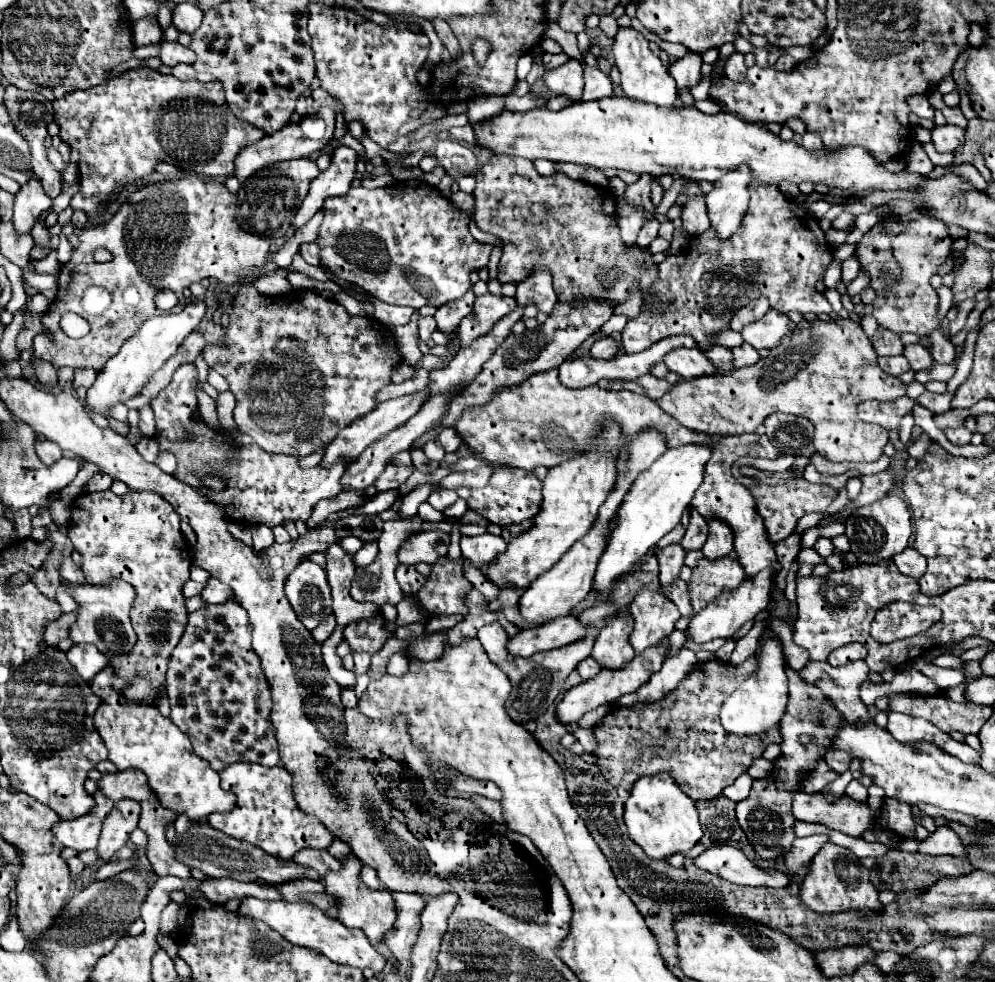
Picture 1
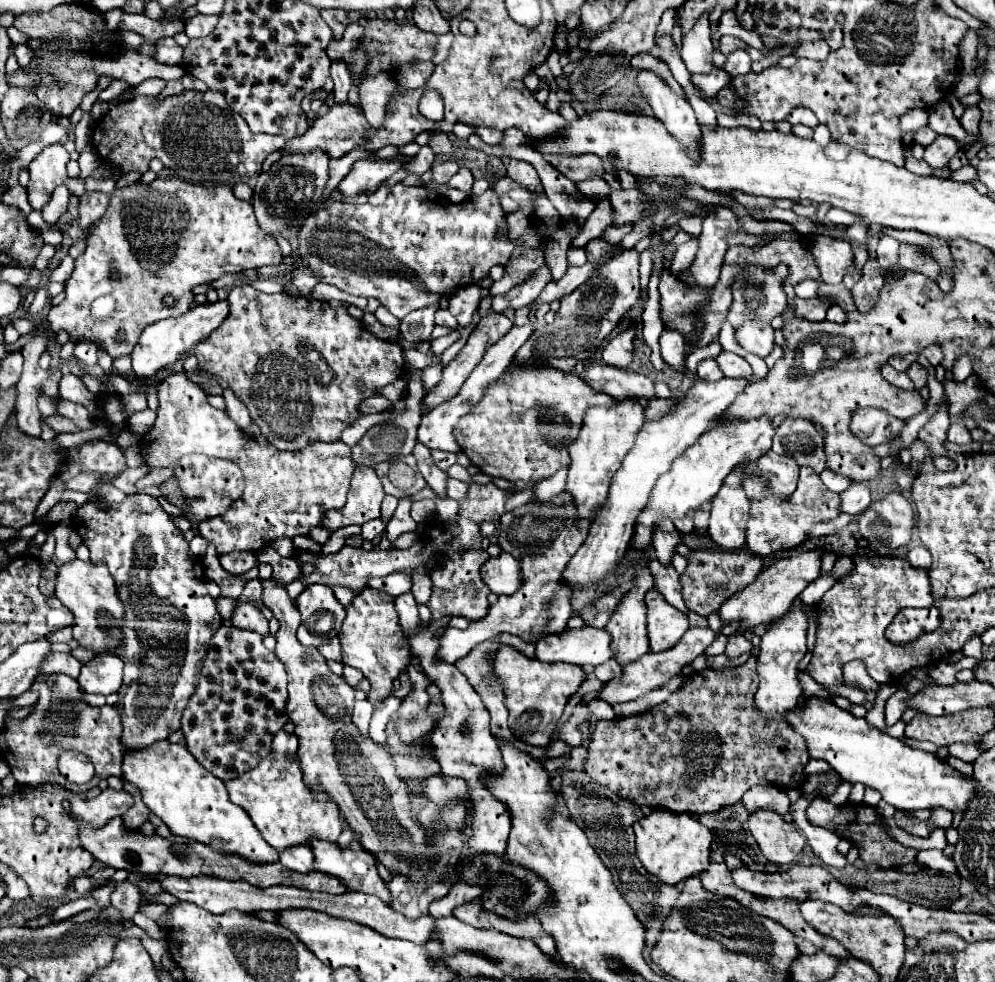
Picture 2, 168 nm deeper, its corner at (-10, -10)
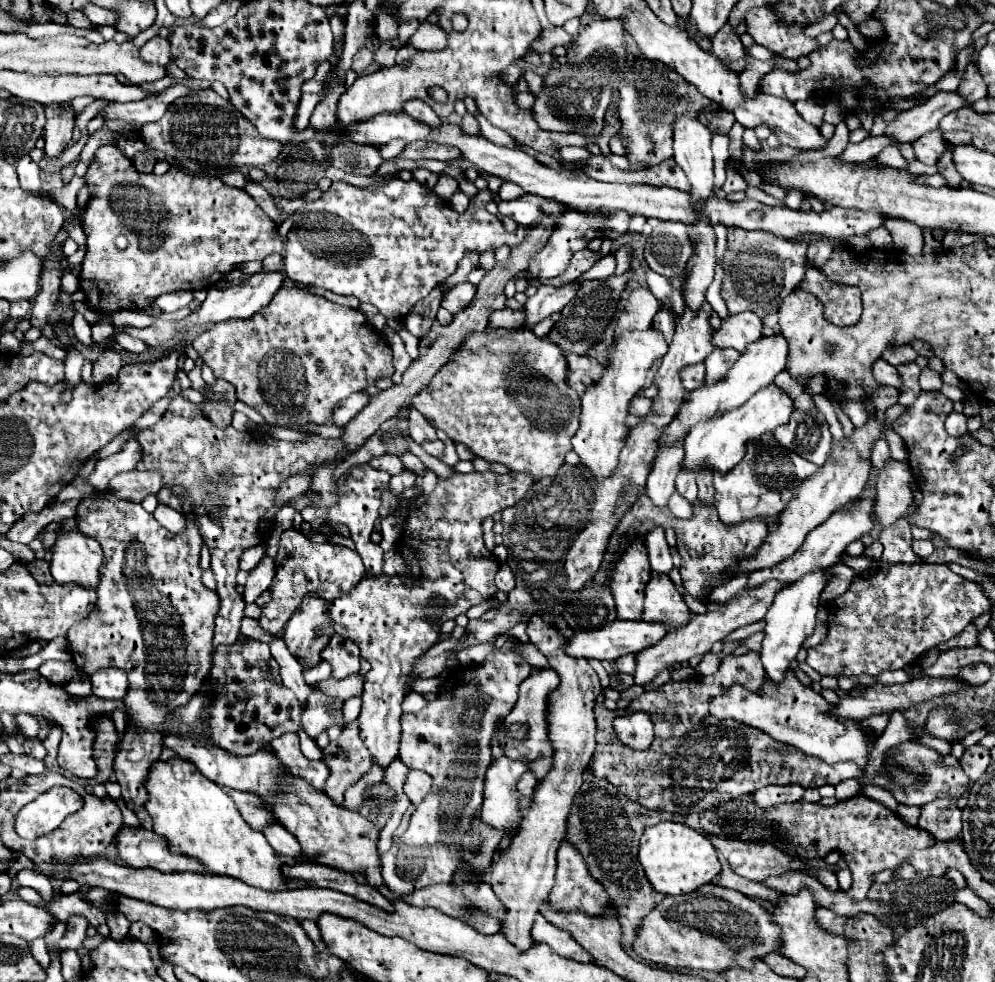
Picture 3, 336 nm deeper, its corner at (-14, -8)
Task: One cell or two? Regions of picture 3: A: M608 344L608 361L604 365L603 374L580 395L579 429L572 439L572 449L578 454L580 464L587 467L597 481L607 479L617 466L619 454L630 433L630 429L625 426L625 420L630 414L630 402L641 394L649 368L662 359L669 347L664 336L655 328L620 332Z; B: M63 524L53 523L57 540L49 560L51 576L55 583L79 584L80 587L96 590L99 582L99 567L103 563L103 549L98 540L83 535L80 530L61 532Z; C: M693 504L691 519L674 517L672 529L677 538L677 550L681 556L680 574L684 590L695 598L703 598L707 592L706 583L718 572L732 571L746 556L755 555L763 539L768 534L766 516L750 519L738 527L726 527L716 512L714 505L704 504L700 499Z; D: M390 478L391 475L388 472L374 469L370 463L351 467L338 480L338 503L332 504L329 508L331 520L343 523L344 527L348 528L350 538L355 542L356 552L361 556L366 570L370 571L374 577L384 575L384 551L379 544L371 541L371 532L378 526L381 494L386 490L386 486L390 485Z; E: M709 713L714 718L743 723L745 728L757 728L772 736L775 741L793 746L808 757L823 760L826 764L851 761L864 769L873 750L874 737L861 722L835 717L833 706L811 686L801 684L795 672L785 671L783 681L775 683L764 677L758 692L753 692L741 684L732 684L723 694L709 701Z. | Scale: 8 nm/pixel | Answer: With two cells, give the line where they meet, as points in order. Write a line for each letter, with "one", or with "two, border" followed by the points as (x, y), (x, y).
A: one
B: one
C: one
D: one
E: one

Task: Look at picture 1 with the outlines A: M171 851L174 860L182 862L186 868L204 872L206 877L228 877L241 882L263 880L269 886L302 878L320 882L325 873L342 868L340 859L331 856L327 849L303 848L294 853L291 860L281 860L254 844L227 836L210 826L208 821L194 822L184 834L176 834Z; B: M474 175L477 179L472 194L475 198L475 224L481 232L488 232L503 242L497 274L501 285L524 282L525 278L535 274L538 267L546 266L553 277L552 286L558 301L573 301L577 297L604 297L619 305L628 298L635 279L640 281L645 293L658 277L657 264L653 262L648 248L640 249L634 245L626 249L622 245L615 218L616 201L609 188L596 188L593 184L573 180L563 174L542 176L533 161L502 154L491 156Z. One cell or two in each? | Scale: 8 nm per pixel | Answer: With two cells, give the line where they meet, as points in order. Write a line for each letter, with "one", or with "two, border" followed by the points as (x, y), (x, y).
A: two, border (292, 859), (300, 865), (310, 867), (322, 878)
B: one

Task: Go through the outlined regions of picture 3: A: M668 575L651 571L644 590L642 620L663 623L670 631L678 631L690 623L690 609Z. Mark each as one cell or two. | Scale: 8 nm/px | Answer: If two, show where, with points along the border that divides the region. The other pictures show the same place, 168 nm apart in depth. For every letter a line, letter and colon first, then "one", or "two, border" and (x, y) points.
A: one

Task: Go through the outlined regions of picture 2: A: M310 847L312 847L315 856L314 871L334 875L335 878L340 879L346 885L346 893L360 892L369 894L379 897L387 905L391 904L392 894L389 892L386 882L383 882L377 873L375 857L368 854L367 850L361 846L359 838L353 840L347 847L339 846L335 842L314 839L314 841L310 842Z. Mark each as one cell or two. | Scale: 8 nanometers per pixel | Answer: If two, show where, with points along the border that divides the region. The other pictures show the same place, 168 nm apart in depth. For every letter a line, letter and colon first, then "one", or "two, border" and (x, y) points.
A: one

